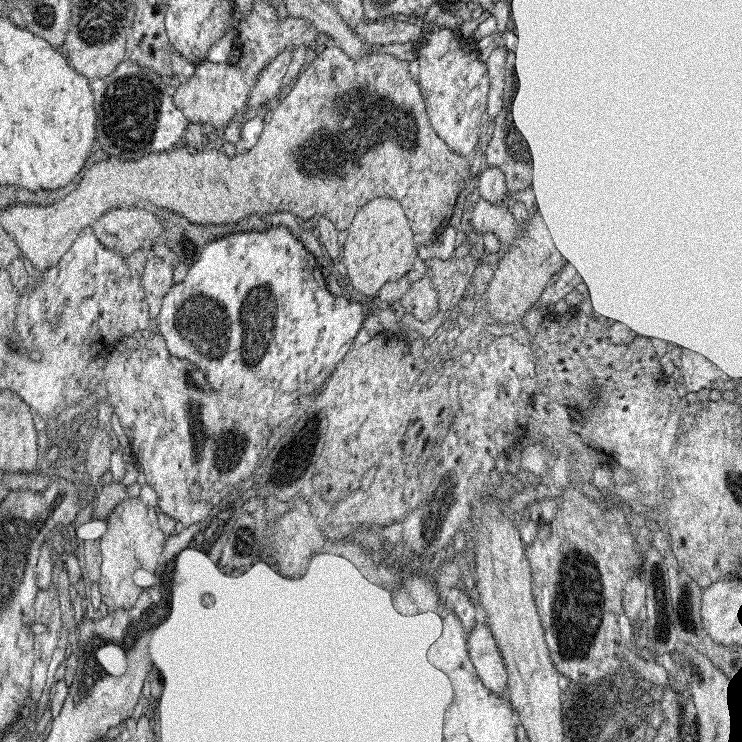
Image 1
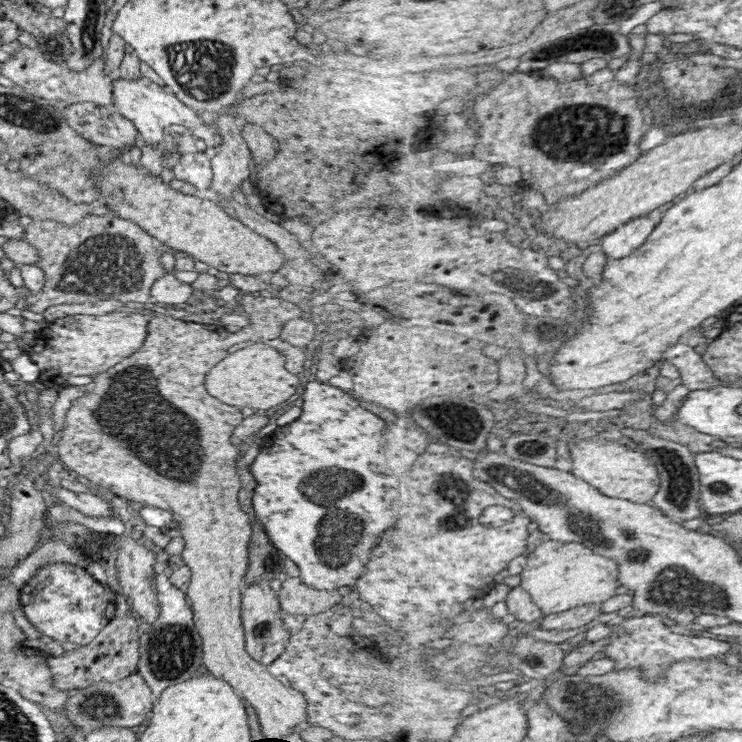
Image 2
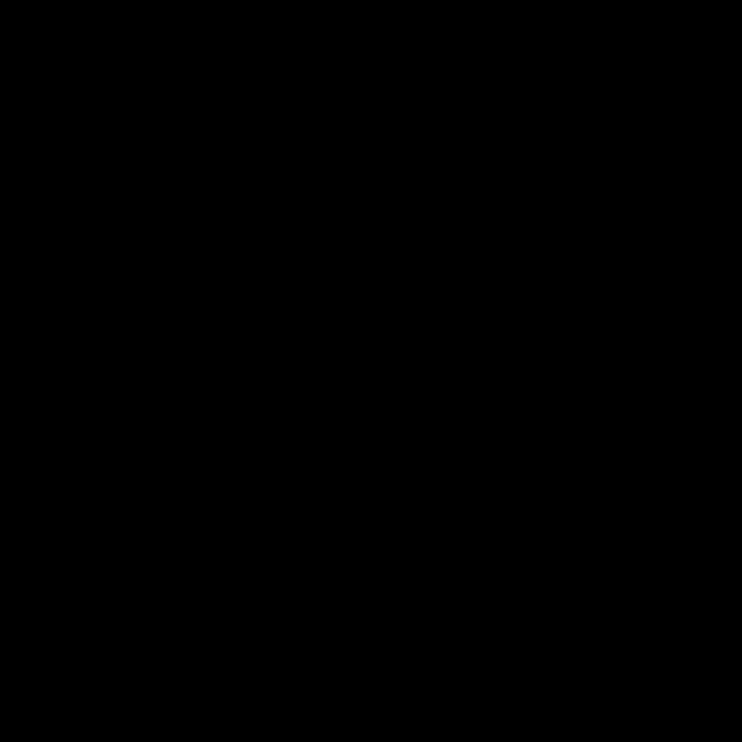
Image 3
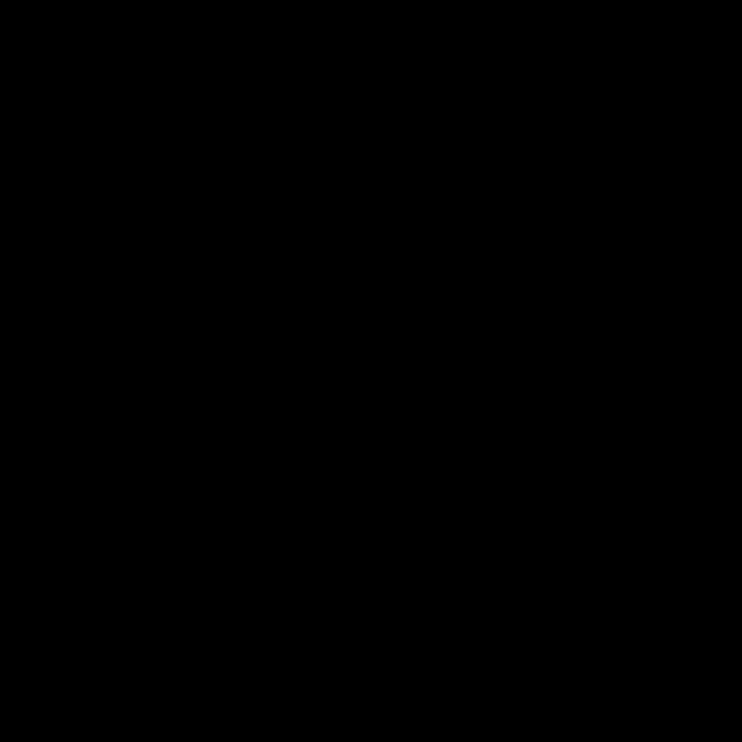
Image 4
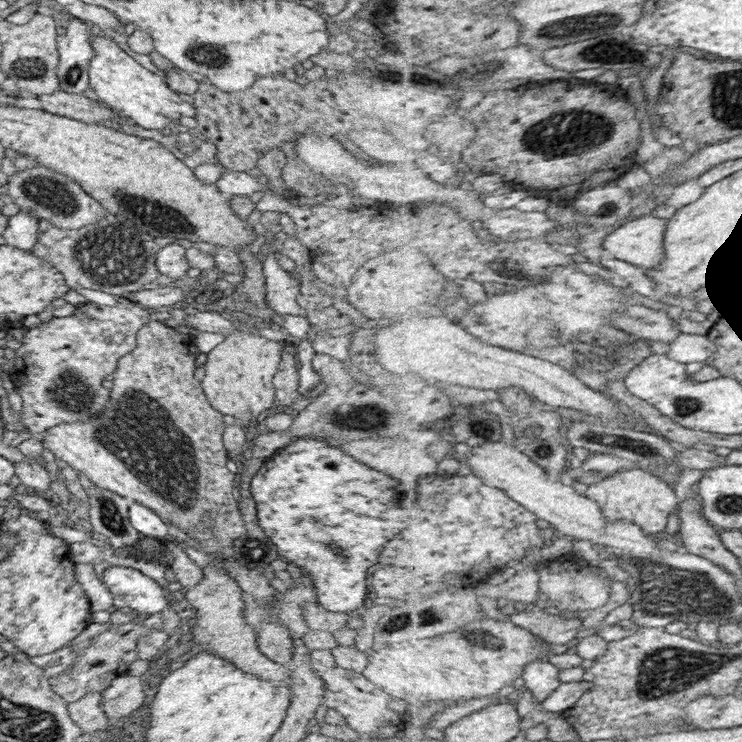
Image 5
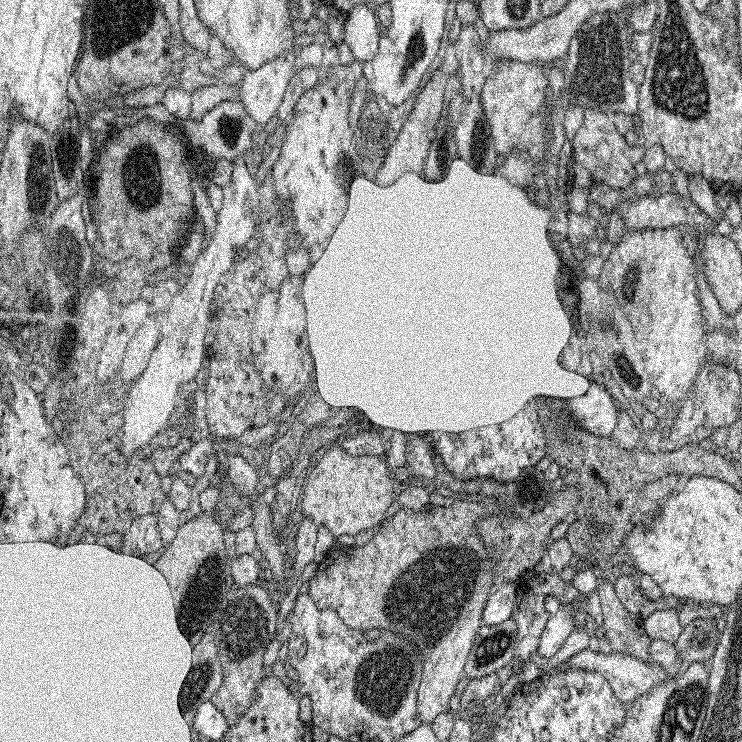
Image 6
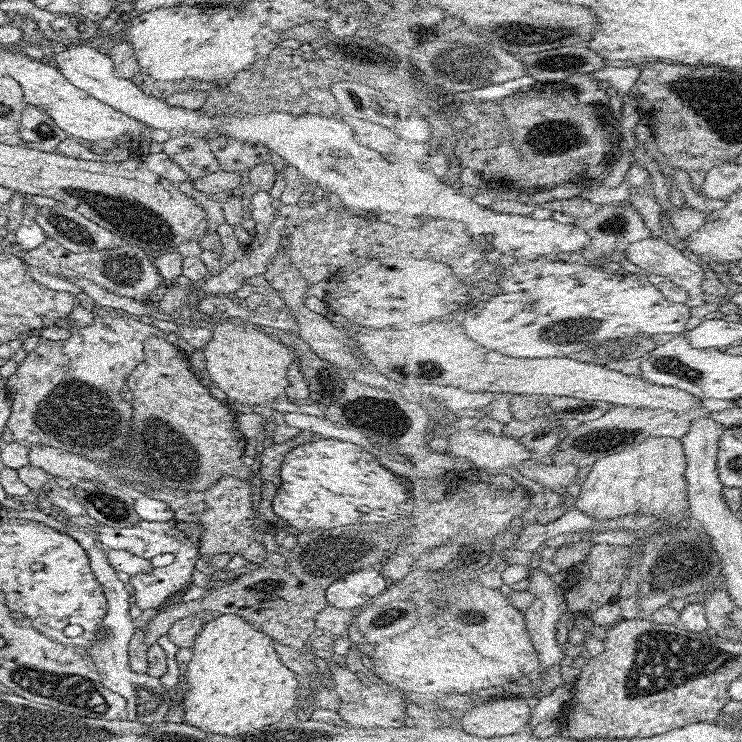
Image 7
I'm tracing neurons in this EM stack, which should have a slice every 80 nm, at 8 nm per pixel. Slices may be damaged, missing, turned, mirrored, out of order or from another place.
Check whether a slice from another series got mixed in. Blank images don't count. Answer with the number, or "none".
none

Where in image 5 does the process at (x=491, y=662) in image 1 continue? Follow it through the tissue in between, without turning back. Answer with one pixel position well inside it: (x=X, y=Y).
(x=641, y=241)

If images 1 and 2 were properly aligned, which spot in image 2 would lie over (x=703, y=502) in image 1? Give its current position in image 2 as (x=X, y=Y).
(x=456, y=22)

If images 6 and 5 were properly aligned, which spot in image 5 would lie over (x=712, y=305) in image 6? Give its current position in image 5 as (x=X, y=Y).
(x=453, y=717)

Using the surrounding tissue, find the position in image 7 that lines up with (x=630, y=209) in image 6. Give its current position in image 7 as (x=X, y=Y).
(x=546, y=617)

